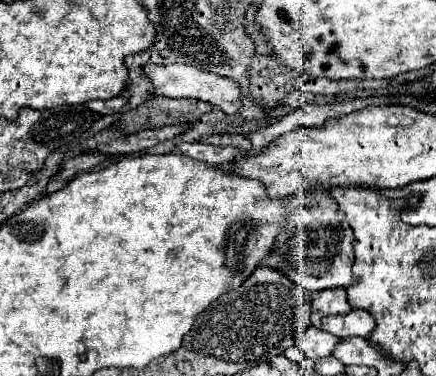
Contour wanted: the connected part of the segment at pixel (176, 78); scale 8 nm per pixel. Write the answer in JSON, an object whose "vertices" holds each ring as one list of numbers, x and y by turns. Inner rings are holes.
{"vertices":[[173,63,173,65,145,65,143,73,149,77,149,81,153,83,153,91,155,95,163,95,163,97,193,97,193,99,201,99,207,101,219,109,223,109,225,113,237,113,241,109,241,99,239,99,239,85,233,79,227,77,219,77,215,73,209,71,201,71,195,69,191,65,183,65,183,63]]}

